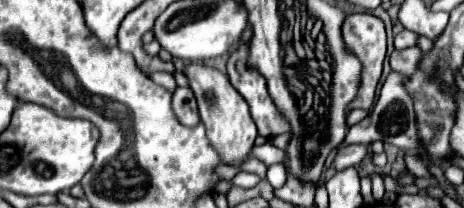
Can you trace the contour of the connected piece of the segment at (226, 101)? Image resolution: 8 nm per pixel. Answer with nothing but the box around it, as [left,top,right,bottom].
[184,64,256,166]

